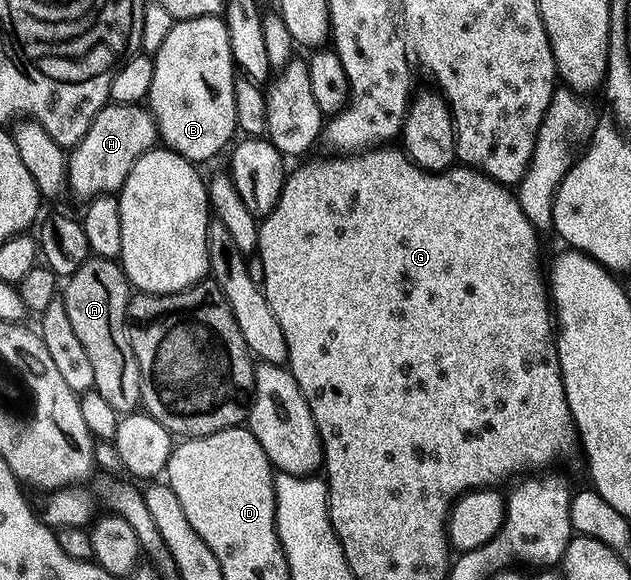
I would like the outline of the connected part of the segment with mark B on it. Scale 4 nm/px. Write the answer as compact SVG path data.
M199 16L173 23L162 46L153 55L152 69L154 78L150 82L146 104L156 120L159 139L173 152L192 163L202 164L202 161L216 155L237 131L234 88L238 76L225 19L220 16Z

